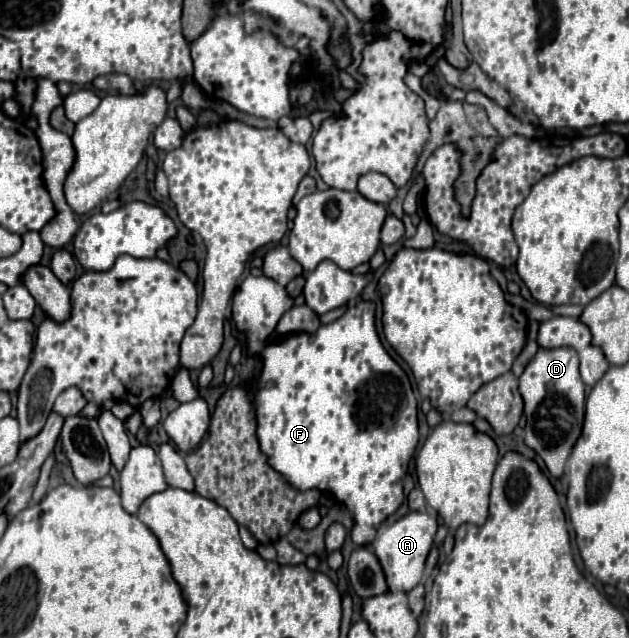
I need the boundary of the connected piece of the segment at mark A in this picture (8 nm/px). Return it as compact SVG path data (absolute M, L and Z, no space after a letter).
M410 511L396 523L392 523L386 531L382 531L378 535L378 539L372 543L372 551L380 559L380 565L384 567L384 575L388 579L390 591L408 593L410 589L414 589L420 583L420 577L424 571L424 561L432 547L436 527L438 527L438 523L432 515Z

